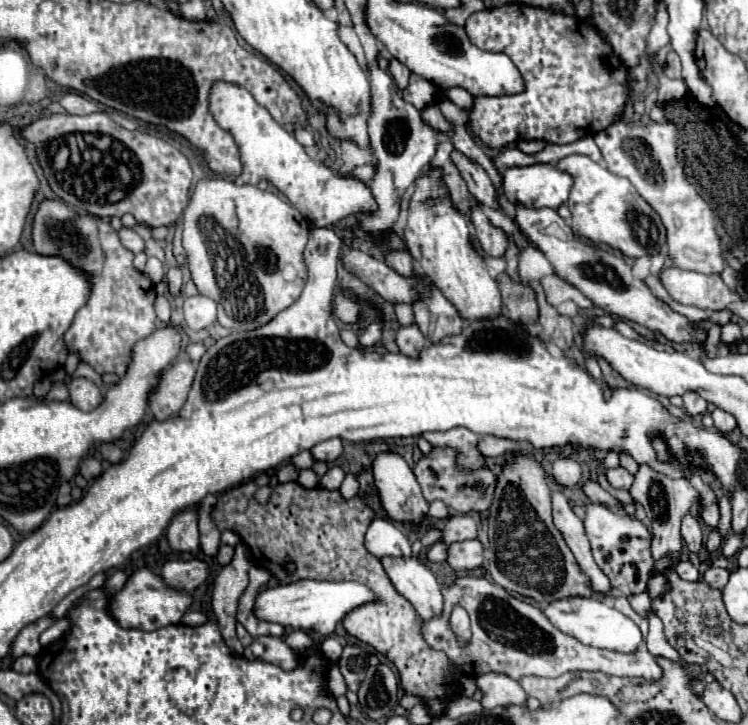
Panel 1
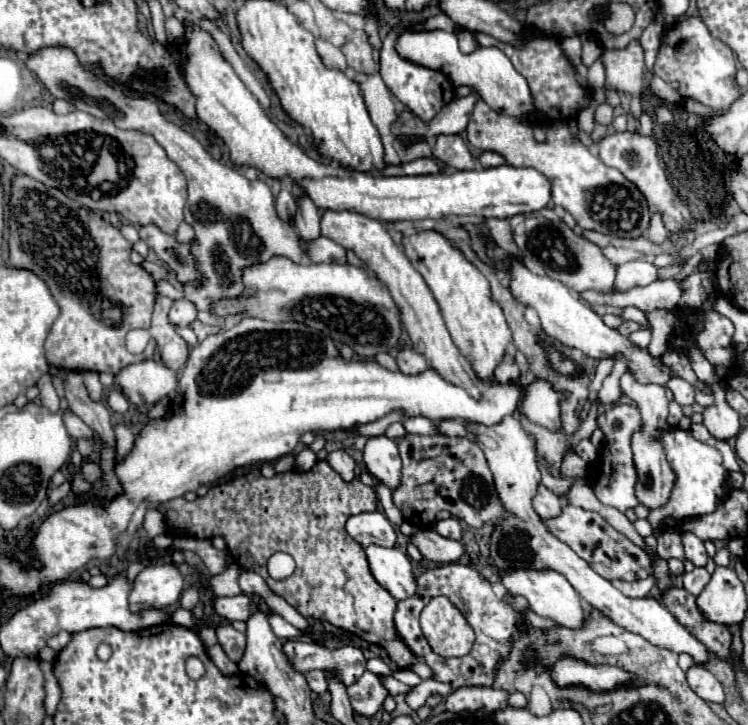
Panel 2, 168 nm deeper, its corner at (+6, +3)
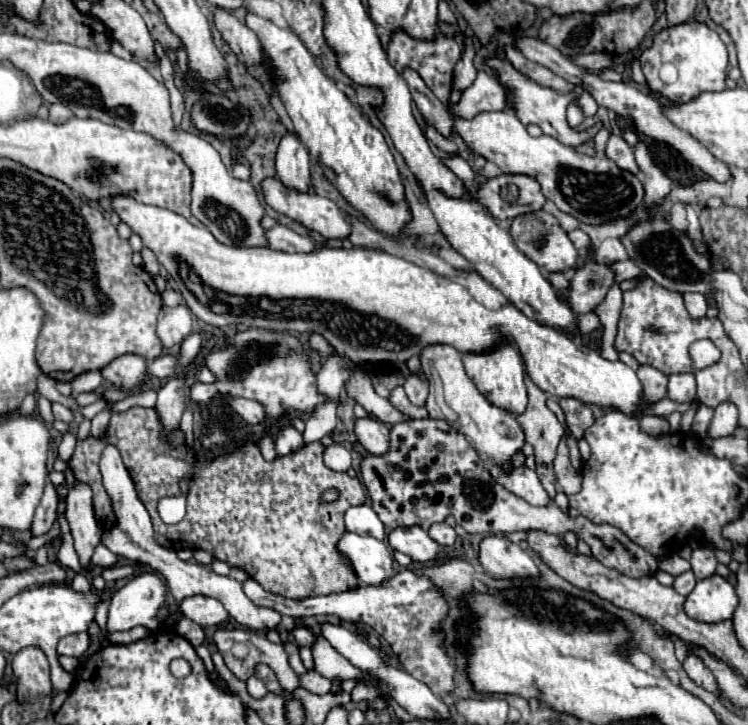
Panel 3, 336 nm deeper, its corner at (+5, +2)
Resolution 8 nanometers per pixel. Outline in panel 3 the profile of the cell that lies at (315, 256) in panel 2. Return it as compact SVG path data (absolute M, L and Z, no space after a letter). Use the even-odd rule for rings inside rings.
M275 225L273 229L269 229L265 233L265 239L267 239L269 249L287 251L287 253L311 253L317 249L311 239L301 237L283 225Z

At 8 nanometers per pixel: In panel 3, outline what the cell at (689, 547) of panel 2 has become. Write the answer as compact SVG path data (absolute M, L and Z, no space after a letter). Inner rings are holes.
M697 547L689 561L691 561L691 571L695 573L697 579L707 579L715 575L717 559L709 547Z

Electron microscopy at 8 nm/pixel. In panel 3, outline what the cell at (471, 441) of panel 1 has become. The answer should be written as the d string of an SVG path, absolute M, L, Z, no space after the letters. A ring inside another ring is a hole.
M351 371L349 375L349 381L345 385L345 391L347 395L357 401L367 413L375 415L377 419L381 419L383 423L389 423L389 425L395 425L399 421L407 421L409 417L401 411L397 411L387 399L379 397L375 391L373 391L373 385L371 385L371 377L363 371Z

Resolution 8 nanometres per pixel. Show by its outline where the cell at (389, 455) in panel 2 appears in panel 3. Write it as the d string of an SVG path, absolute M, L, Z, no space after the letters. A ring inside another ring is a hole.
M365 417L355 421L357 441L373 455L383 455L389 451L389 427L377 417Z

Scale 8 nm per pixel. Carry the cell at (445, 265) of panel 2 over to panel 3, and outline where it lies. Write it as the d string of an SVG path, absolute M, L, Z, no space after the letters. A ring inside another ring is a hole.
M509 341L499 343L493 351L477 355L477 353L463 353L465 371L475 383L475 387L493 403L495 407L501 407L507 413L525 413L527 407L527 391L525 391L525 371L521 363L521 355L515 351L515 347Z

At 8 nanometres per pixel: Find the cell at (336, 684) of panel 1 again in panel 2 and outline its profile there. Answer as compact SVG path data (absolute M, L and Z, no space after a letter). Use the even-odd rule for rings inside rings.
M310 670L306 674L306 680L308 680L312 692L318 692L318 694L328 692L328 682L326 682L326 676L324 676L322 670Z

